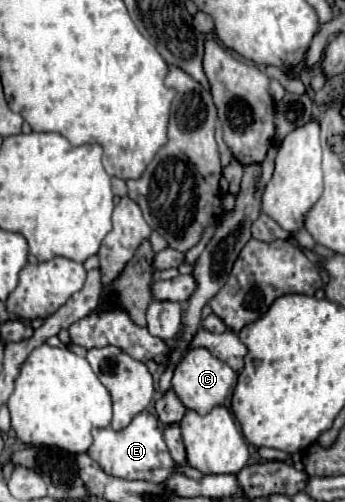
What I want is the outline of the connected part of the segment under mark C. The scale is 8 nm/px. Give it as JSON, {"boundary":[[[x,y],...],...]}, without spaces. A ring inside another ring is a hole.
{"boundary":[[[189,348],[189,352],[185,352],[185,356],[181,358],[181,364],[175,368],[171,388],[179,396],[179,400],[185,404],[187,410],[207,414],[215,406],[223,404],[235,380],[237,380],[237,374],[229,368],[229,364],[215,358],[207,348]]]}

